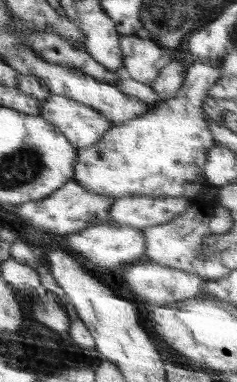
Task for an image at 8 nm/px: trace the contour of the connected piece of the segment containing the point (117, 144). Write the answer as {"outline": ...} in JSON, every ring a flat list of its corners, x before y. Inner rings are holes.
{"outline":[[189,61,184,83,173,98,151,106,146,114,139,115,136,119,132,118,123,124,113,125,98,143,78,149,73,180,83,185,87,191,97,195,110,195,115,199,132,195,154,198,183,196,192,199,205,193,210,184,204,174,204,165,208,162,208,151,212,150,216,143,205,119,203,103,209,96,208,91,219,78,220,62]]}

